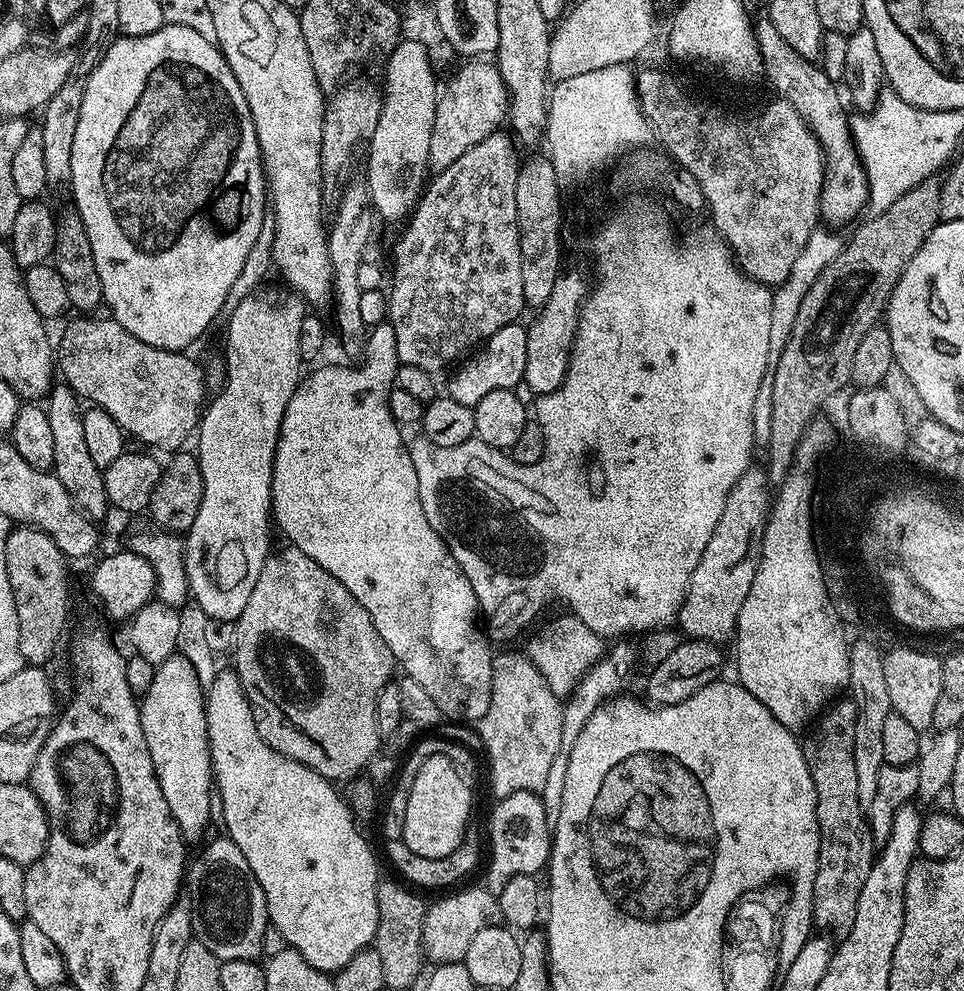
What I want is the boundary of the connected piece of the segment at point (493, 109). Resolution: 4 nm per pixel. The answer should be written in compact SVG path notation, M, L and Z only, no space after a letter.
M468 62L464 69L452 80L448 89L443 89L436 102L434 130L430 134L430 154L428 166L433 173L446 170L466 150L478 146L482 138L501 131L508 119L508 88L502 82L502 74L495 63Z

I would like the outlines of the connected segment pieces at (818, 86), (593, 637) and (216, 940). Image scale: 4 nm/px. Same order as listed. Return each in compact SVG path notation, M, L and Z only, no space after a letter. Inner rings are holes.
M761 18L754 24L755 39L758 42L763 79L772 83L777 97L792 104L820 143L824 151L824 185L820 195L820 220L825 225L848 224L868 204L868 179L856 152L856 141L852 139L850 112L844 109L840 101L837 81L824 73L823 67L802 58L778 30L774 30L772 21Z
M571 614L560 616L540 628L528 640L526 654L538 668L538 674L546 678L546 686L554 695L566 698L582 682L582 678L600 661L606 651L605 641L586 622Z
M227 838L210 841L205 846L204 853L193 864L191 861L186 872L186 884L187 887L188 885L192 887L188 893L186 892L186 899L192 911L193 937L202 946L206 946L206 950L210 950L210 954L214 954L221 962L225 960L259 961L262 956L263 932L270 925L268 907L266 898L262 894L262 886L258 886L250 870L250 862L242 858L242 850L238 850L238 846L234 846L234 842Z

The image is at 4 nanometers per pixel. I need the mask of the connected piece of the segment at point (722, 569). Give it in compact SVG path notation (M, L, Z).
M749 467L734 482L726 498L718 524L702 552L701 561L690 574L688 592L680 608L678 628L693 640L721 642L736 631L738 614L750 594L754 574L760 565L760 547L764 541L764 527L770 513L770 485L763 467Z

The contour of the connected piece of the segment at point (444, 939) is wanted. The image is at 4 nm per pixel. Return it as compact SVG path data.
M487 887L463 888L441 895L444 897L437 904L429 903L424 913L424 955L436 964L463 961L466 950L470 950L470 941L474 934L489 927L490 922L497 919L498 900Z

